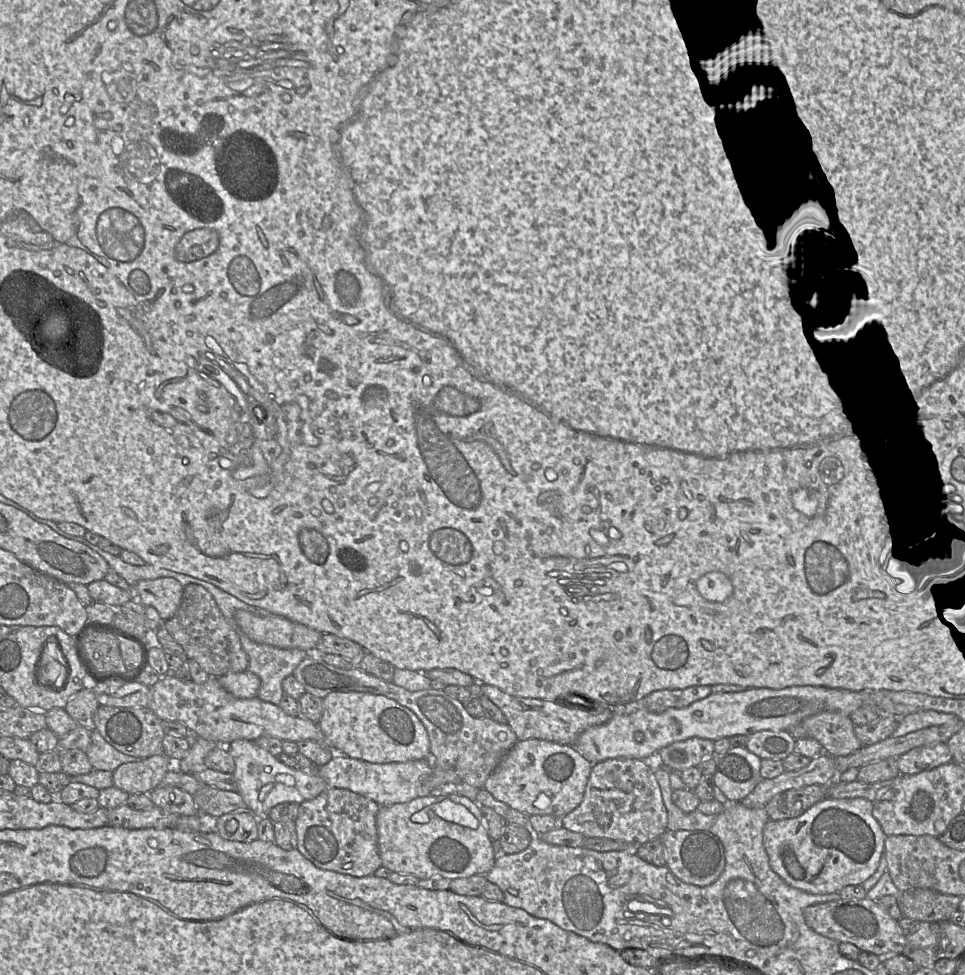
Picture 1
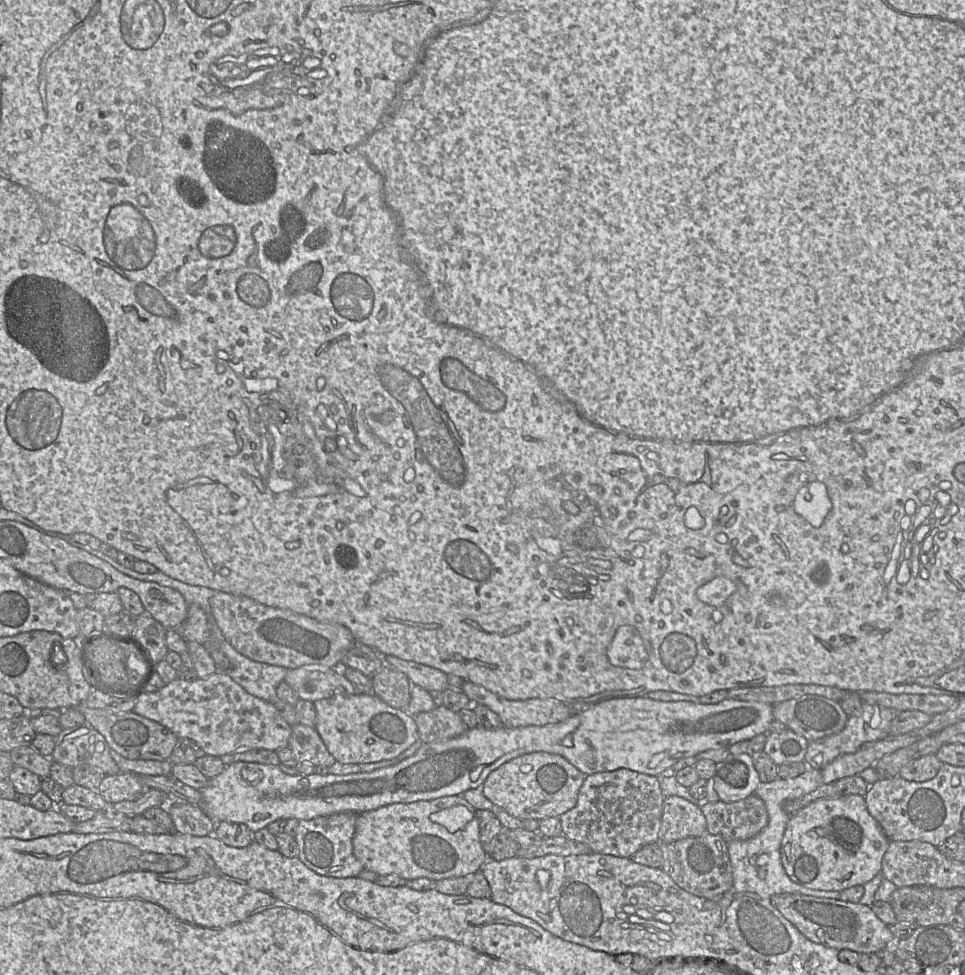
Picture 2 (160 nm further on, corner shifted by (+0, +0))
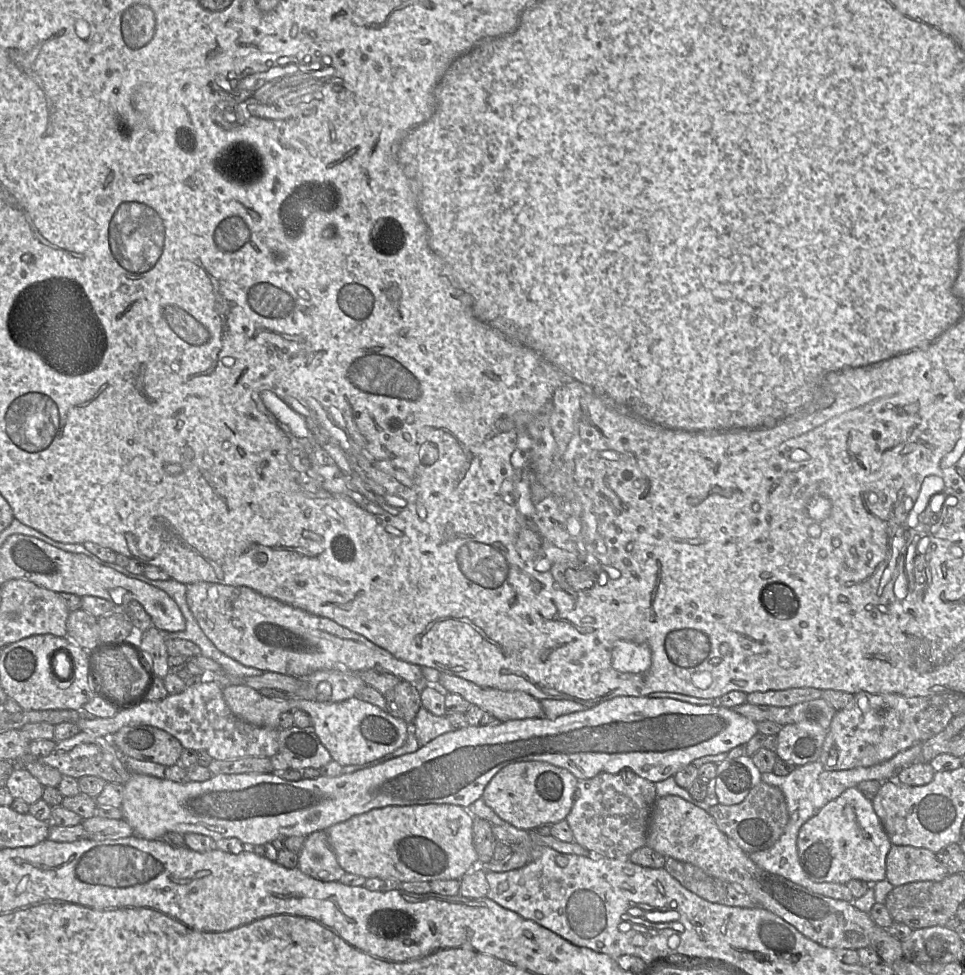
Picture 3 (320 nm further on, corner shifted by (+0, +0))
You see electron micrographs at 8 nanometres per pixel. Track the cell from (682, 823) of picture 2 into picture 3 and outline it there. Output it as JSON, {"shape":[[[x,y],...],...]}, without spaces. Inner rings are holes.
{"shape":[[[676,795],[658,797],[655,801],[646,846],[666,858],[693,864],[708,875],[733,884],[759,907],[779,916],[821,946],[833,950],[869,947],[871,934],[878,927],[870,913],[859,910],[853,902],[824,896],[760,868],[750,859],[749,854],[718,828],[714,818],[706,810]]]}

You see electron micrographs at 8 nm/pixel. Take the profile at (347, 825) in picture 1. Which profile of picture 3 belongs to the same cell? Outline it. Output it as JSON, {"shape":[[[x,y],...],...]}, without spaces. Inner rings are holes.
{"shape":[[[315,831],[306,836],[298,856],[297,867],[317,880],[338,881],[345,874],[329,845],[326,831]]]}

